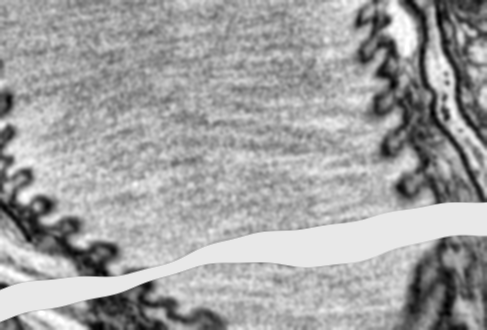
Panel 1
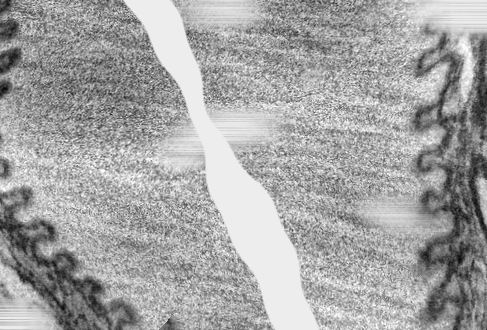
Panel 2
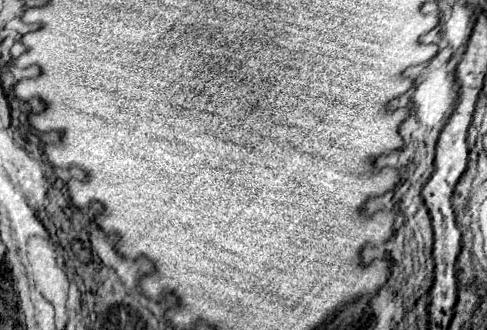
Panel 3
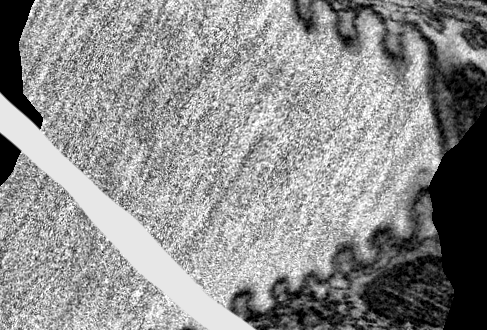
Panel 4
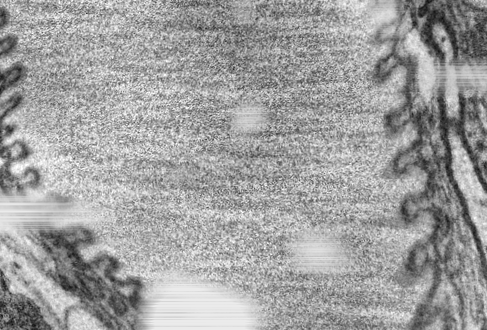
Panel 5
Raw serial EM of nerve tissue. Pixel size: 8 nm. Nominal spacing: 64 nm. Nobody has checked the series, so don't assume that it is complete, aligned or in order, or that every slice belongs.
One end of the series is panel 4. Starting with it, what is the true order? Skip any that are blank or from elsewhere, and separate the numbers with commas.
4, 3, 1, 5, 2

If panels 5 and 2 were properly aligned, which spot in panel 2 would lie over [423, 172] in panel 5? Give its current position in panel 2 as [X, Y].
[442, 178]

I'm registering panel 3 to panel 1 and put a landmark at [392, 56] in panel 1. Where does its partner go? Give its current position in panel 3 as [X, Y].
[416, 115]

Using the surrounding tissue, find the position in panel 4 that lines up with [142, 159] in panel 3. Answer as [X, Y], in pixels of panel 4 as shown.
[237, 242]

